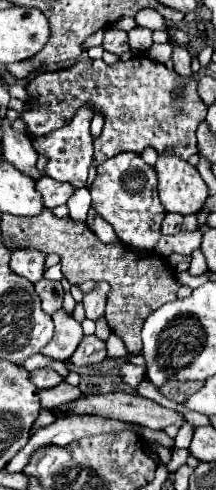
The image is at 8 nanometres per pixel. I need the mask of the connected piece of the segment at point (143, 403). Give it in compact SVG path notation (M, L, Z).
M124 392L78 398L72 402L72 406L68 406L68 414L100 414L122 422L136 422L152 430L162 430L166 426L180 428L186 424L182 412L168 410L144 396L132 396Z

